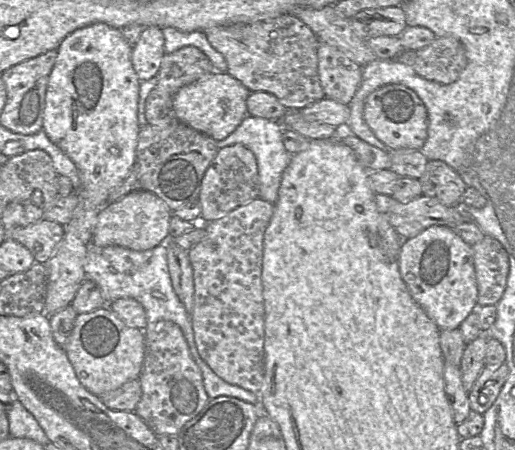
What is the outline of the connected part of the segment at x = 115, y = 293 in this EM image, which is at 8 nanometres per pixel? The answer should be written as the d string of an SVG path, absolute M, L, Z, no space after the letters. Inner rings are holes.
M164 243L146 251L134 251L117 245L98 247L91 244L84 260L84 272L86 279L97 284L106 305L119 298L132 298L144 307L147 325L164 320L175 323L181 329L190 354L201 371L203 386L209 399L230 396L259 408L261 401L257 395L225 382L200 357L195 343L191 316L178 299L172 286L167 264L167 248Z

